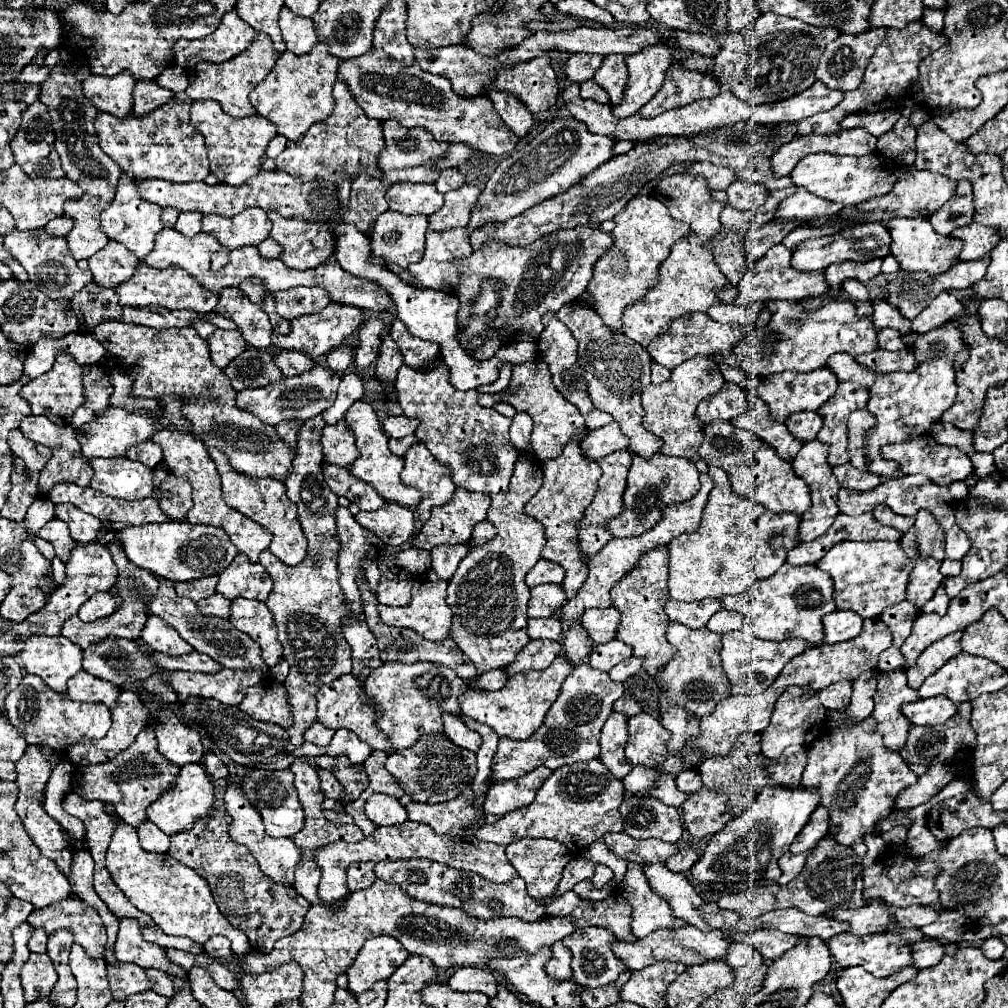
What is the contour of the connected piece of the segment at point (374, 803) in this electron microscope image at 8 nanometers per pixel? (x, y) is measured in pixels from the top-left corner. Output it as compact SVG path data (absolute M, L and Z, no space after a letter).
M371 795L365 803L365 813L375 825L397 825L407 821L407 811L399 799L389 795Z

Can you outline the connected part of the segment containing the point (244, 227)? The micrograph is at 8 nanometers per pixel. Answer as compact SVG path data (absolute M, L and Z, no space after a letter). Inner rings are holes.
M251 207L235 217L205 215L203 231L215 235L223 245L257 245L259 241L267 239L271 227L267 213Z

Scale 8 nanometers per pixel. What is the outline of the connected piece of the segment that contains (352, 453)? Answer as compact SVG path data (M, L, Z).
M341 419L335 425L325 425L321 431L321 451L327 463L347 467L357 459L355 439L353 433L349 433L345 421Z

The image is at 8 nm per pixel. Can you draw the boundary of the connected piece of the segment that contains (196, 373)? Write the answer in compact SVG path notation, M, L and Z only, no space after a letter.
M107 321L99 323L93 333L91 333L111 355L113 363L127 373L133 379L133 387L131 387L131 395L135 397L147 397L147 399L157 399L161 401L163 395L173 393L177 397L183 399L183 415L185 419L191 423L191 435L197 437L199 441L203 441L205 447L217 447L219 451L223 451L229 459L229 465L243 475L249 477L275 477L285 481L287 475L291 473L291 461L295 457L295 451L291 451L289 447L285 447L285 443L281 439L277 439L275 427L261 423L261 419L257 419L253 413L237 409L235 407L235 393L229 377L211 363L209 359L209 349L207 349L207 341L199 337L199 333L193 327L183 327L183 329L165 329L165 331L157 331L145 325L135 325L135 323L125 323L125 321Z

